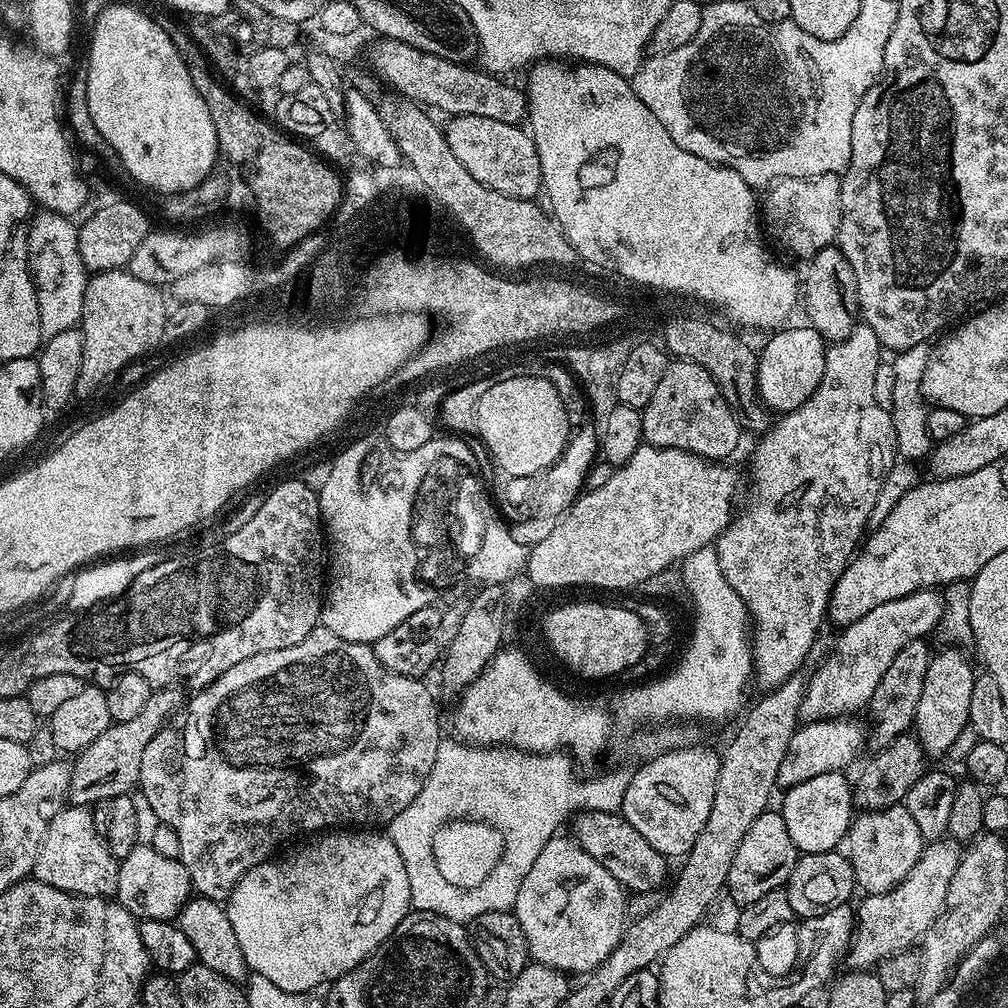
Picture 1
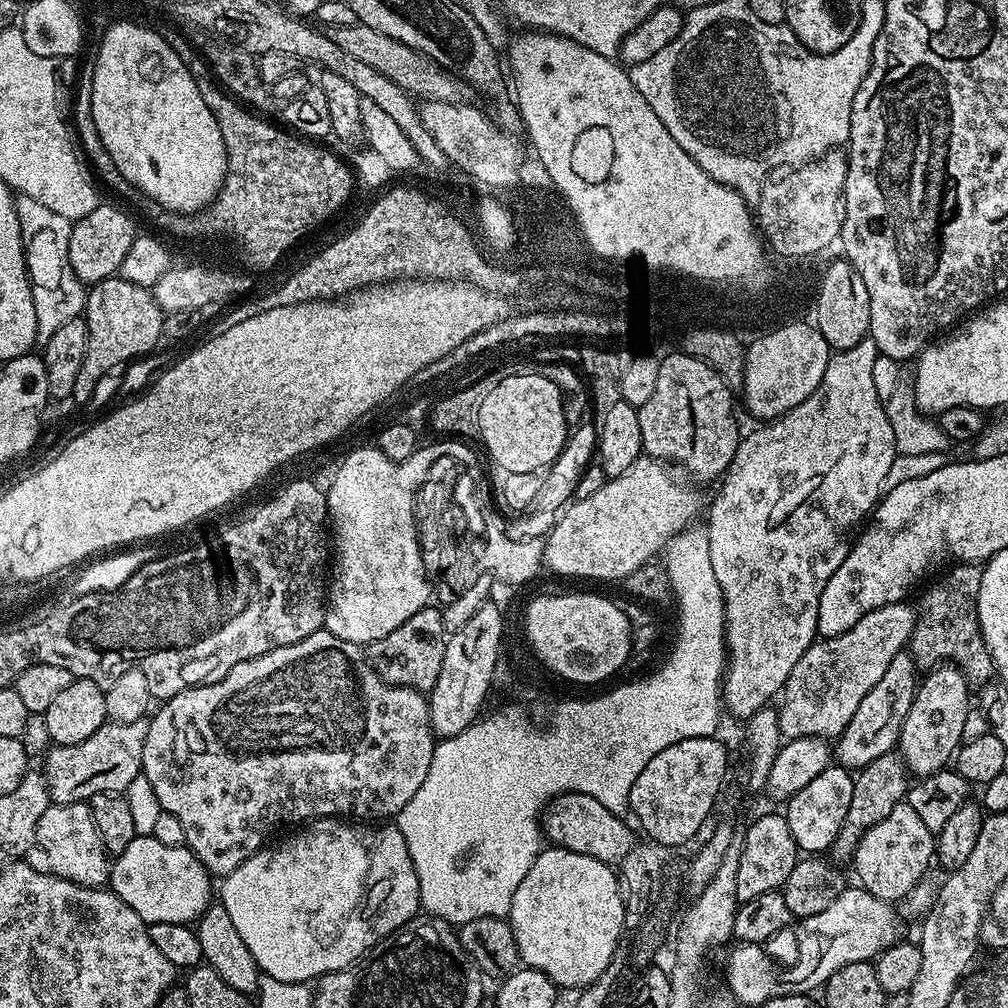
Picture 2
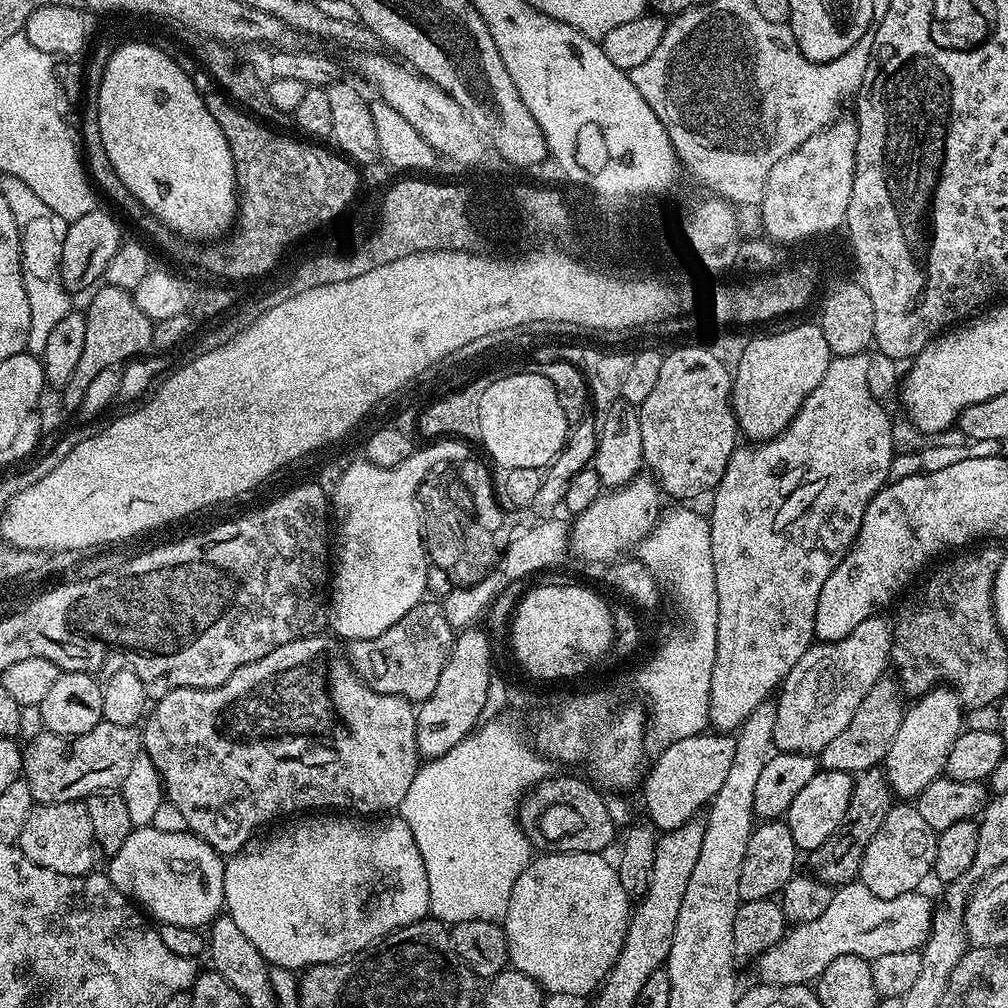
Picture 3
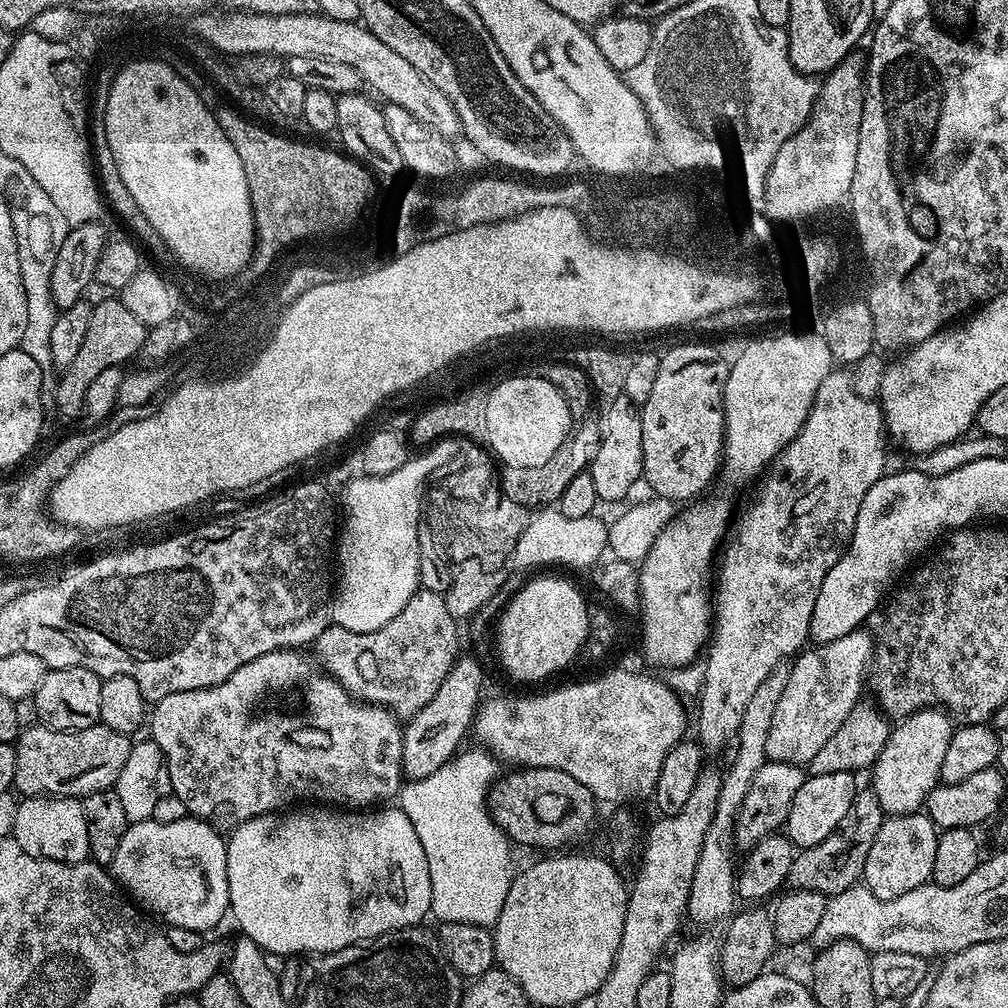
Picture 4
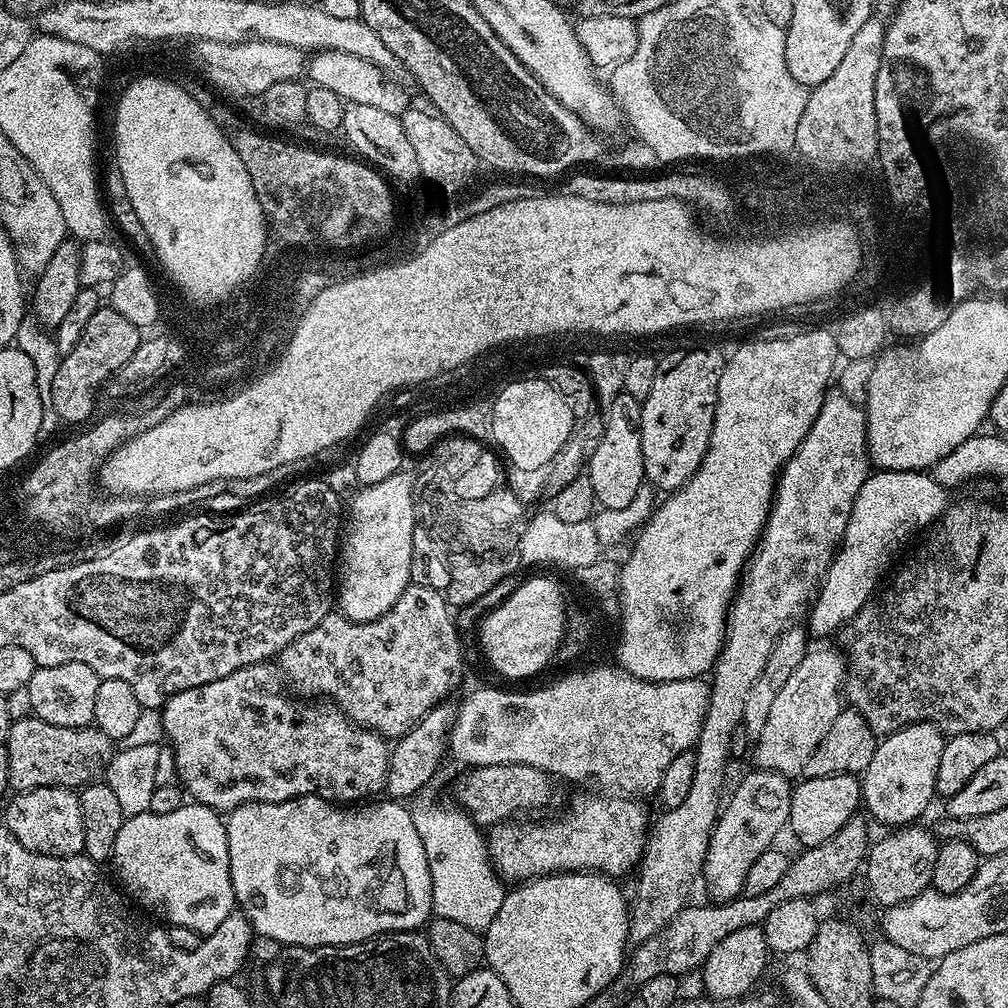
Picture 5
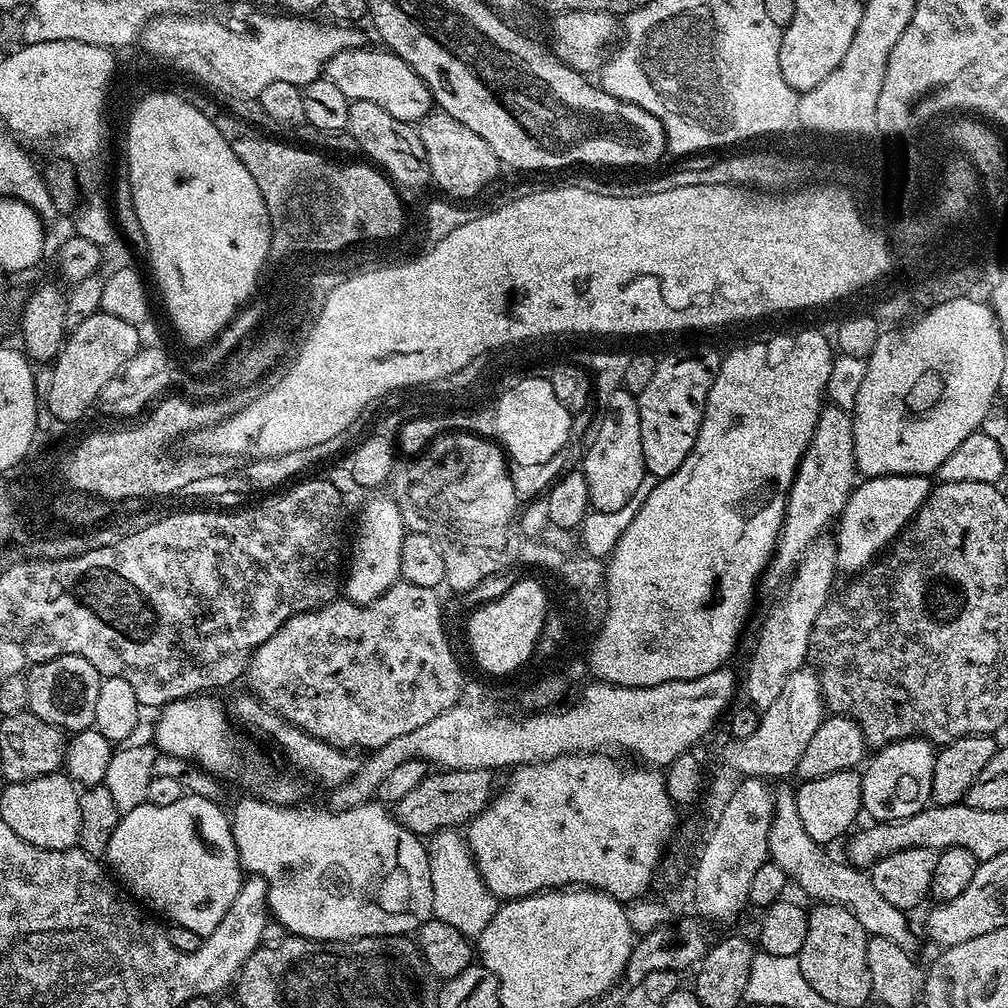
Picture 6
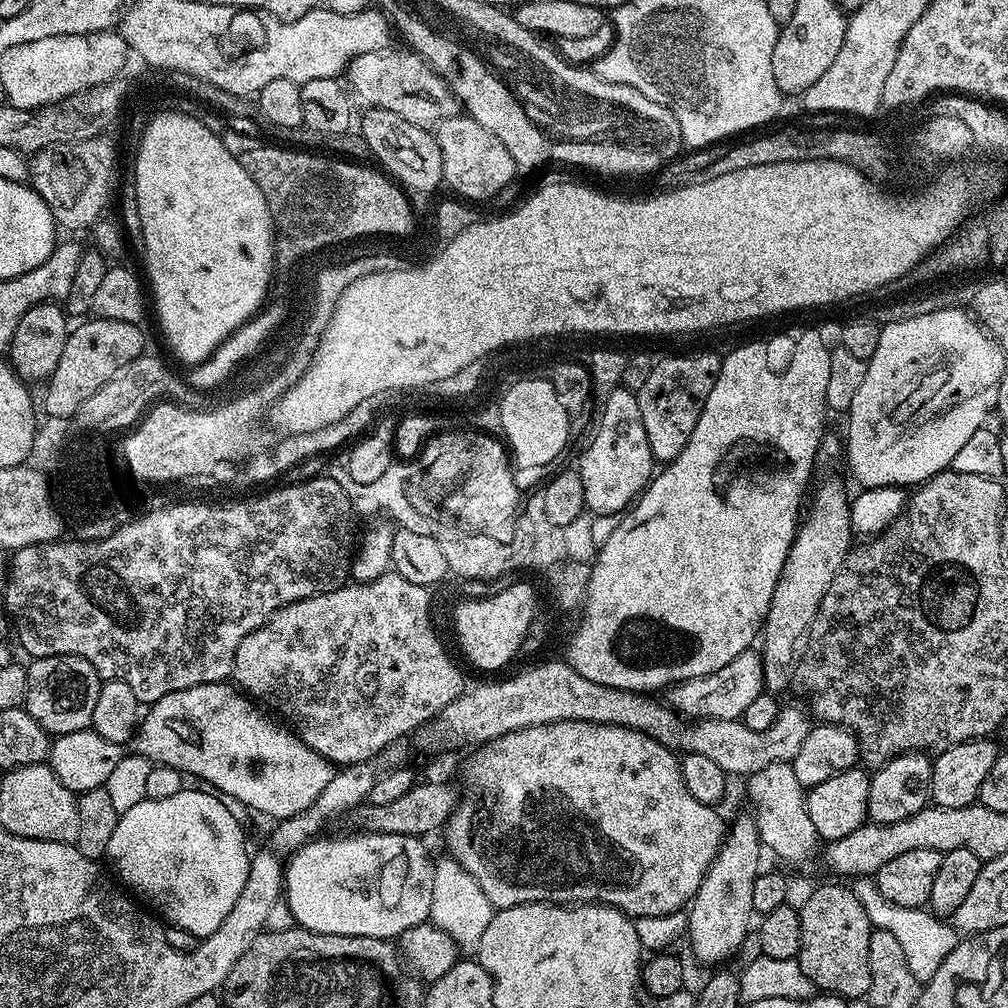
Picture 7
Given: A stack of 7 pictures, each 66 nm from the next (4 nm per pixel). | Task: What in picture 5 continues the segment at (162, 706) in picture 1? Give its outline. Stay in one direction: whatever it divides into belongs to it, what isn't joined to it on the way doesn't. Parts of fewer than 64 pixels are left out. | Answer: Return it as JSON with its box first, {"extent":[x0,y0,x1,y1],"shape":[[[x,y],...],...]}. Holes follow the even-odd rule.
{"extent":[6,715,114,793],"shape":[[[31,715],[13,720],[6,741],[8,749],[8,786],[13,793],[45,788],[67,786],[79,790],[95,781],[105,771],[114,755],[114,742],[95,726],[67,728],[42,722],[42,718]]]}

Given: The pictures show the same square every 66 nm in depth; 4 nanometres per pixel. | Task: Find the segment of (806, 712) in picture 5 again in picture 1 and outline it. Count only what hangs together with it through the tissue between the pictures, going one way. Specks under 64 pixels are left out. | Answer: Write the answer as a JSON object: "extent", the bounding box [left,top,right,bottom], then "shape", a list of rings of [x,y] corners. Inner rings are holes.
{"extent":[800,588,944,722],"shape":[[[923,588],[920,592],[906,594],[906,598],[894,598],[894,602],[882,602],[882,606],[874,606],[870,614],[858,618],[858,622],[847,625],[840,636],[840,641],[815,666],[816,673],[807,677],[804,697],[802,698],[800,717],[804,722],[811,720],[838,720],[851,717],[856,711],[867,709],[872,701],[878,682],[882,682],[882,674],[890,670],[890,662],[894,662],[898,650],[906,646],[906,642],[914,642],[927,637],[927,632],[937,631],[944,613],[944,597],[939,591]]]}

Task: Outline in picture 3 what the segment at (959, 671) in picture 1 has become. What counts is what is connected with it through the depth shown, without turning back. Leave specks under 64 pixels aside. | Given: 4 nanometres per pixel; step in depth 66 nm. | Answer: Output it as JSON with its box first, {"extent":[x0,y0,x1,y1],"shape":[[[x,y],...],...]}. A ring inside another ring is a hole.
{"extent":[882,686,966,798],"shape":[[[947,686],[932,688],[925,696],[907,705],[902,726],[898,726],[898,734],[894,734],[894,742],[890,742],[890,750],[882,761],[888,774],[888,785],[897,797],[915,798],[930,786],[930,782],[945,775],[946,758],[950,758],[950,750],[960,737],[964,715],[966,712],[959,696]]]}

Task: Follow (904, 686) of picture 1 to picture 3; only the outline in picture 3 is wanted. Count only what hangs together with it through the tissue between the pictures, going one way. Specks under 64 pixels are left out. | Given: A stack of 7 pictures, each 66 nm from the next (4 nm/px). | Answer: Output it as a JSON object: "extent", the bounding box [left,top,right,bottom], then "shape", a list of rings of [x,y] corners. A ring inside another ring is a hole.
{"extent":[818,678,906,774],"shape":[[[882,678],[872,687],[870,694],[862,698],[862,706],[854,710],[854,718],[846,725],[846,730],[830,742],[818,754],[818,764],[825,772],[850,772],[859,774],[877,767],[890,750],[890,742],[894,742],[894,734],[898,734],[898,726],[902,726],[902,718],[906,711],[906,700],[902,689],[895,679]]]}

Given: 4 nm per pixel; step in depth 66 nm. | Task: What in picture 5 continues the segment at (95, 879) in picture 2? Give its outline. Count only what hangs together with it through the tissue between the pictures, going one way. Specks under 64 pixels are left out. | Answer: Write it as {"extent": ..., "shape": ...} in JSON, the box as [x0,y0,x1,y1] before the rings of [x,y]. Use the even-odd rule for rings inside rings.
{"extent":[3,786,84,856],"shape":[[[46,786],[11,797],[4,812],[3,827],[26,846],[26,850],[47,856],[78,856],[84,851],[82,838],[82,806],[79,795],[67,786]]]}

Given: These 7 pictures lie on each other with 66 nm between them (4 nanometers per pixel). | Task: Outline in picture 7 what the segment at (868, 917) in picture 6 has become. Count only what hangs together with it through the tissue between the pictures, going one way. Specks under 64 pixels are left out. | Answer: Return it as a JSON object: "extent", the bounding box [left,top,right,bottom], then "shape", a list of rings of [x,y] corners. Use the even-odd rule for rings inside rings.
{"extent":[746,763,958,985],"shape":[[[791,763],[766,766],[747,777],[746,784],[749,798],[756,803],[754,819],[761,845],[788,864],[800,864],[810,859],[816,852],[818,837],[814,822],[810,822],[810,810],[806,810],[806,790],[794,775]],[[860,878],[851,885],[851,890],[858,898],[870,918],[873,929],[881,928],[890,934],[902,946],[906,954],[906,966],[910,966],[910,974],[920,985],[927,984],[930,978],[934,978],[934,973],[938,971],[938,966],[954,950],[958,943],[958,933],[947,919],[941,918],[924,908],[907,908],[906,906],[894,906],[882,898],[880,891],[876,889],[876,881],[872,878]]]}

